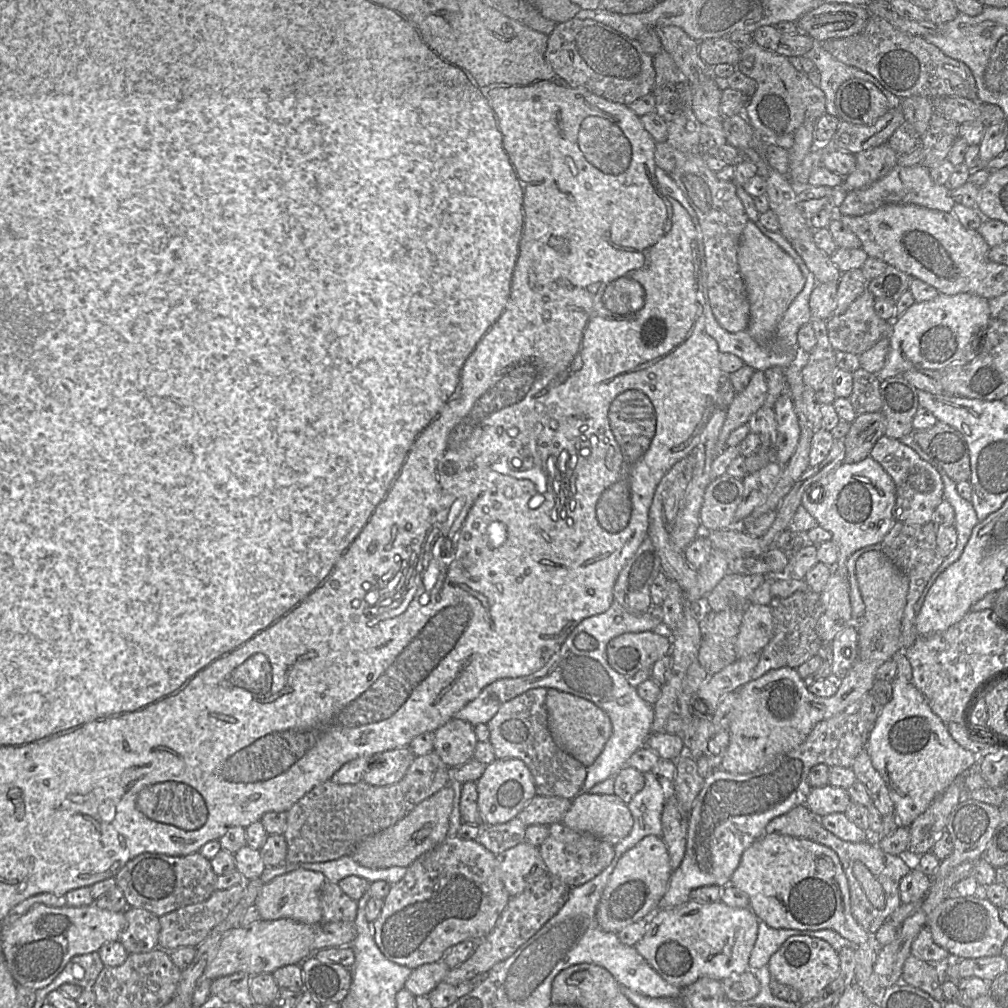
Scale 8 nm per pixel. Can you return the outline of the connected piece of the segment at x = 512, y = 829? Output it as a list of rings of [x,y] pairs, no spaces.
[[[517,817],[501,824],[482,824],[476,840],[497,856],[525,842],[526,828],[527,826]]]

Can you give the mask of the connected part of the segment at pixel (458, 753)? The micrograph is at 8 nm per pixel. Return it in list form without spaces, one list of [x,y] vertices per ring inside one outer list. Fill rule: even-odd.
[[[452,718],[434,731],[433,751],[448,767],[455,767],[473,758],[477,742],[472,724]]]

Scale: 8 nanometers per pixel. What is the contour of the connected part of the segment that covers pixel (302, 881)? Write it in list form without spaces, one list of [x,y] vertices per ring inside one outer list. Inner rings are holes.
[[[299,869],[274,878],[262,886],[255,904],[262,920],[291,919],[304,924],[319,924],[322,920],[320,891],[326,878],[320,872]]]

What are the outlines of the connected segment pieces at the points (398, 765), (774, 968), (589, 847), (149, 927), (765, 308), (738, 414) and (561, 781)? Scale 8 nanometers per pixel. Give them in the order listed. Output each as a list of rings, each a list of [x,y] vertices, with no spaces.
[[[410,747],[382,752],[376,759],[369,760],[362,781],[373,786],[395,784],[405,775],[415,757]]]
[[[793,936],[771,956],[767,967],[773,979],[800,994],[798,1005],[803,1005],[818,997],[839,976],[840,959],[838,952],[824,940]]]
[[[563,823],[549,825],[548,837],[539,845],[547,871],[560,878],[571,888],[583,884],[601,873],[614,859],[615,844],[595,834],[579,831]]]
[[[126,907],[124,911],[127,926],[120,934],[118,941],[126,951],[145,953],[158,947],[160,932],[159,917],[140,908]]]
[[[750,220],[742,232],[738,264],[750,304],[747,330],[761,347],[771,350],[776,345],[778,324],[792,301],[803,289],[806,279],[795,261]]]
[[[755,371],[747,387],[736,395],[727,409],[727,416],[716,443],[719,453],[727,447],[726,442],[731,432],[747,424],[750,417],[764,406],[767,390],[764,372]]]
[[[544,687],[530,689],[503,703],[487,723],[489,742],[497,759],[515,758],[527,765],[533,775],[537,795],[573,799],[582,792],[587,767],[554,742],[548,728],[547,690]]]

